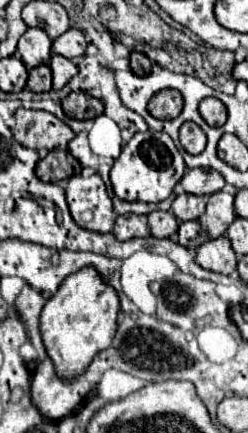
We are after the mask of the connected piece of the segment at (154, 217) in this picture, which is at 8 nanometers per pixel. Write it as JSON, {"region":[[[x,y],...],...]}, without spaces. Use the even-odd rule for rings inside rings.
{"region":[[[152,211],[148,215],[148,227],[150,227],[152,237],[168,239],[168,237],[176,235],[178,219],[174,217],[172,211]]]}

